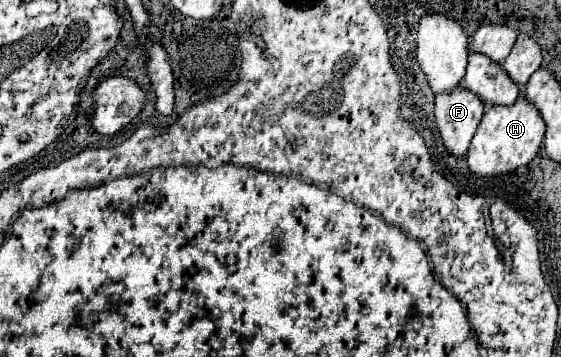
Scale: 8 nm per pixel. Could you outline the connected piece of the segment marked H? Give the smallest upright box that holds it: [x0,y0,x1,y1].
[468,94,544,176]

